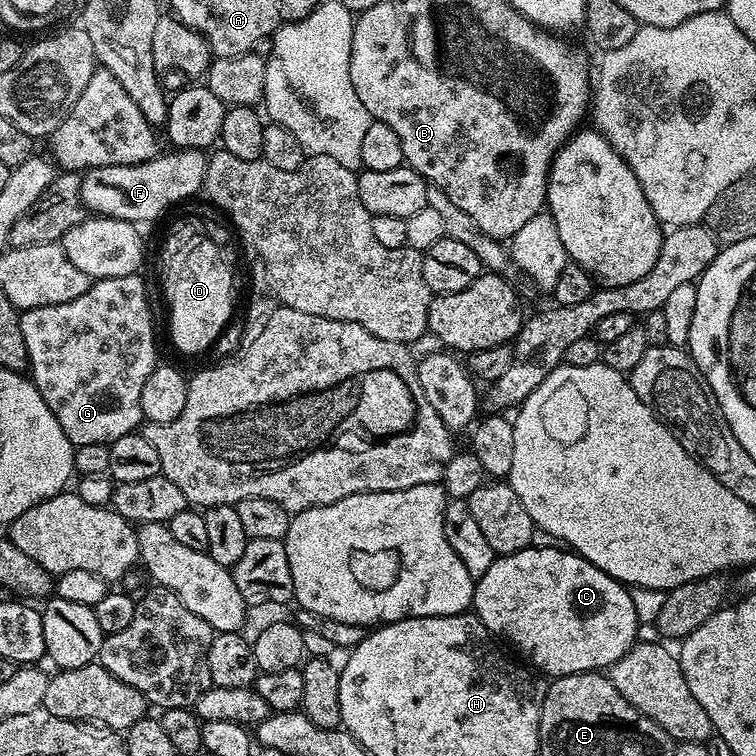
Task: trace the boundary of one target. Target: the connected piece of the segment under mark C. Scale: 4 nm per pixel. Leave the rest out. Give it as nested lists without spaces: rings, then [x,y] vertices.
[[[529,546],[523,548],[521,552],[515,552],[509,556],[497,556],[496,560],[490,566],[490,570],[486,570],[486,574],[482,574],[475,581],[472,594],[472,608],[474,609],[474,615],[487,626],[488,631],[492,633],[493,637],[501,638],[500,636],[505,636],[522,655],[529,656],[529,658],[532,659],[533,665],[531,664],[531,667],[533,669],[541,668],[542,671],[549,672],[549,677],[552,678],[557,676],[569,676],[575,672],[606,670],[610,668],[611,664],[616,662],[618,658],[622,658],[622,654],[629,652],[633,644],[637,643],[638,640],[638,636],[636,636],[638,621],[631,591],[610,574],[598,570],[598,566],[594,566],[589,560],[583,560],[583,558],[576,555],[575,552],[565,550],[560,546],[554,548],[533,548]]]

